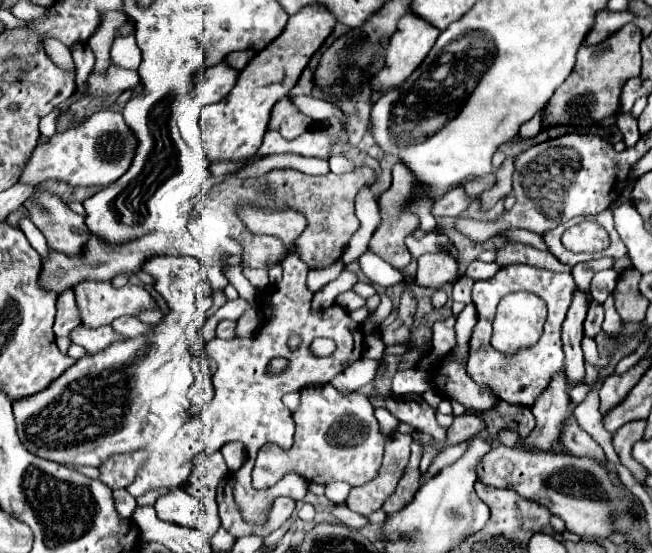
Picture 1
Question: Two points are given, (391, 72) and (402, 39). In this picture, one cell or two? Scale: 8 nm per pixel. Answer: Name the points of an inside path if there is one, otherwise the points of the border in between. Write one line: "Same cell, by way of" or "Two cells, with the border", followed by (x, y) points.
Same cell, by way of (394, 56)

